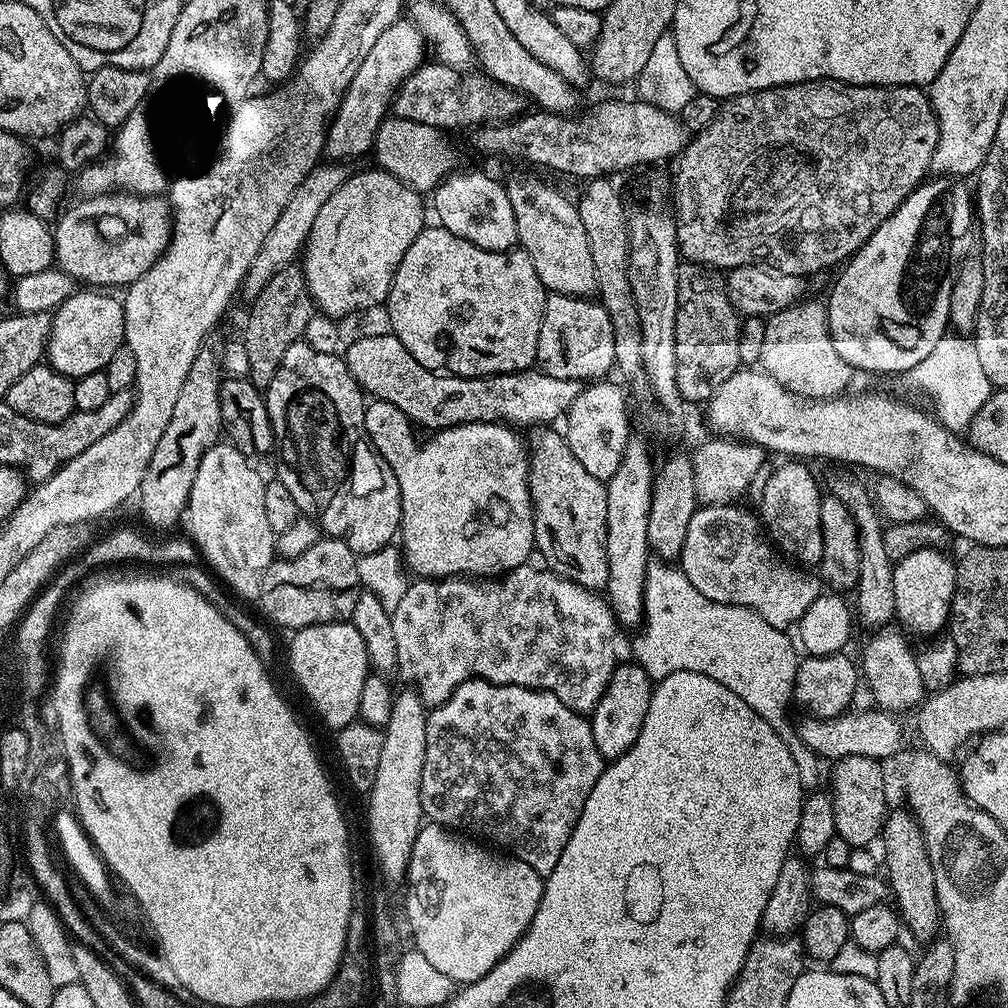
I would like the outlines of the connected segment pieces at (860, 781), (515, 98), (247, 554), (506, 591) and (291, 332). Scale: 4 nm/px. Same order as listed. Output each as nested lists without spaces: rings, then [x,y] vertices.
[[[848,756],[835,761],[832,772],[830,795],[834,802],[834,826],[836,835],[846,838],[853,849],[864,848],[872,839],[884,831],[884,821],[890,811],[888,805],[888,784],[884,781],[884,767],[881,761],[869,756]]]
[[[425,62],[402,82],[392,100],[391,111],[399,119],[422,122],[441,130],[471,130],[481,124],[503,122],[521,115],[521,93],[497,83],[483,71],[472,71],[451,68],[439,62]]]
[[[217,442],[202,458],[198,474],[194,476],[194,486],[188,499],[186,509],[187,535],[196,545],[199,555],[208,559],[208,564],[237,592],[246,599],[255,601],[260,594],[260,583],[266,570],[277,559],[277,533],[270,530],[266,518],[266,494],[264,493],[265,477],[260,477],[252,469],[247,455],[232,442]]]
[[[532,567],[516,568],[513,572],[506,572],[499,578],[449,576],[447,578],[416,578],[409,583],[406,595],[398,601],[398,610],[390,613],[394,626],[394,642],[398,645],[396,672],[408,683],[405,685],[411,686],[420,695],[422,702],[429,709],[445,704],[450,694],[454,694],[454,690],[458,690],[458,686],[462,686],[468,680],[489,680],[492,684],[513,684],[523,688],[535,688],[537,692],[549,692],[562,702],[566,702],[570,710],[581,714],[591,714],[598,706],[618,663],[618,657],[616,657],[618,621],[612,613],[612,606],[603,595],[597,594],[593,589],[578,586],[572,580],[558,576],[555,572],[545,570],[543,567],[540,567],[541,569]]]
[[[299,263],[286,265],[278,274],[274,274],[252,301],[252,313],[248,316],[248,325],[244,328],[242,339],[246,346],[246,356],[250,358],[250,379],[257,388],[267,389],[268,383],[278,374],[286,350],[294,346],[303,337],[306,322],[314,315],[312,295]]]

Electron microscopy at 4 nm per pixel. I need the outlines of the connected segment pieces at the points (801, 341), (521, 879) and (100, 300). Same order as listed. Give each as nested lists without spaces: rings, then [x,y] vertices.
[[[797,303],[765,319],[766,343],[762,346],[760,364],[763,371],[771,372],[775,380],[782,382],[782,386],[795,396],[804,396],[808,400],[843,397],[849,391],[848,383],[854,376],[854,370],[838,354],[838,350],[834,350],[828,329],[827,307],[823,303],[804,303]]]
[[[428,822],[421,827],[418,838],[414,838],[414,850],[410,854],[410,862],[408,863],[408,874],[406,877],[406,885],[408,884],[408,924],[412,927],[413,938],[416,939],[416,944],[414,944],[415,951],[426,954],[426,958],[430,963],[442,974],[447,974],[458,986],[473,984],[475,980],[482,978],[520,941],[522,934],[532,925],[532,919],[540,908],[542,894],[544,893],[544,880],[529,864],[515,859],[511,855],[501,854],[499,851],[496,851],[497,853],[488,853],[483,846],[485,847],[483,843],[477,842],[459,831]]]
[[[76,290],[52,312],[46,360],[54,370],[79,378],[108,367],[110,358],[124,344],[124,306],[108,295],[112,294],[104,290]]]

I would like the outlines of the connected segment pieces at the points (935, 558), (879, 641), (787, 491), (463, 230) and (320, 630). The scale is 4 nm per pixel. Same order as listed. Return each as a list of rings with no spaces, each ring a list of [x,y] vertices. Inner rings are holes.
[[[923,548],[914,550],[914,554],[908,554],[906,558],[895,561],[892,570],[895,619],[898,624],[900,620],[899,627],[913,637],[914,635],[935,637],[945,631],[955,594],[957,567],[948,554],[947,551],[938,548]]]
[[[885,626],[871,633],[868,645],[864,648],[862,676],[872,687],[875,707],[893,714],[911,713],[920,707],[926,699],[926,689],[922,674],[918,670],[917,653],[908,645],[909,637],[903,631]],[[908,639],[908,640],[907,640]]]
[[[780,462],[760,492],[759,519],[773,545],[800,566],[819,565],[824,557],[820,501],[822,491],[804,462]],[[793,556],[793,557],[792,557]],[[812,564],[812,565],[808,565]]]
[[[457,170],[444,177],[434,190],[436,196],[436,216],[439,227],[450,230],[482,250],[506,252],[518,244],[518,222],[514,220],[514,206],[510,206],[508,189],[492,176],[484,172],[463,172]]]
[[[351,622],[315,624],[295,629],[288,644],[288,664],[316,712],[332,727],[345,728],[359,717],[362,682],[370,675],[366,642]]]

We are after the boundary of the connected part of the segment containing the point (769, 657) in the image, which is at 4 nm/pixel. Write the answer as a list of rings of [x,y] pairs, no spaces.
[[[656,558],[648,566],[644,618],[636,634],[632,640],[635,663],[644,667],[653,682],[682,670],[706,674],[706,678],[722,682],[726,690],[734,690],[782,738],[798,766],[798,778],[805,790],[821,787],[821,757],[802,742],[797,725],[788,718],[788,703],[791,705],[794,700],[800,660],[796,656],[797,645],[794,640],[792,645],[785,629],[770,626],[770,622],[749,608],[706,598],[680,567]]]

